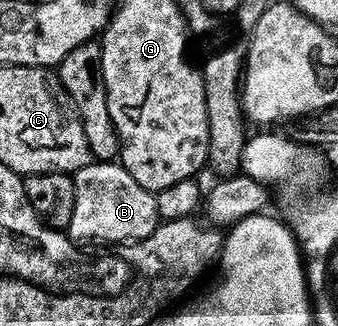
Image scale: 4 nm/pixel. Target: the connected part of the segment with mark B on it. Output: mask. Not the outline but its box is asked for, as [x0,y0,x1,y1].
[67,162,163,246]

